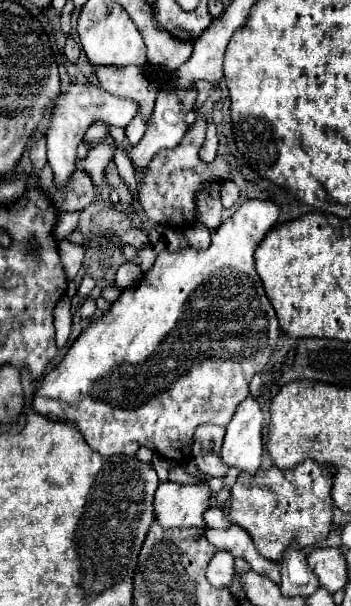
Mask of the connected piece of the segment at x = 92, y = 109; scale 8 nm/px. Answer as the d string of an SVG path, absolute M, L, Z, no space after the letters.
M70 84L64 94L60 94L56 106L54 106L54 116L50 122L50 130L46 134L46 144L48 144L48 164L54 172L54 190L48 194L52 200L56 212L62 212L62 204L66 200L66 188L76 172L76 148L82 142L86 130L96 122L96 120L106 120L112 126L126 128L130 120L138 114L140 106L130 100L130 98L118 98L108 94L106 90L92 86L92 84Z

